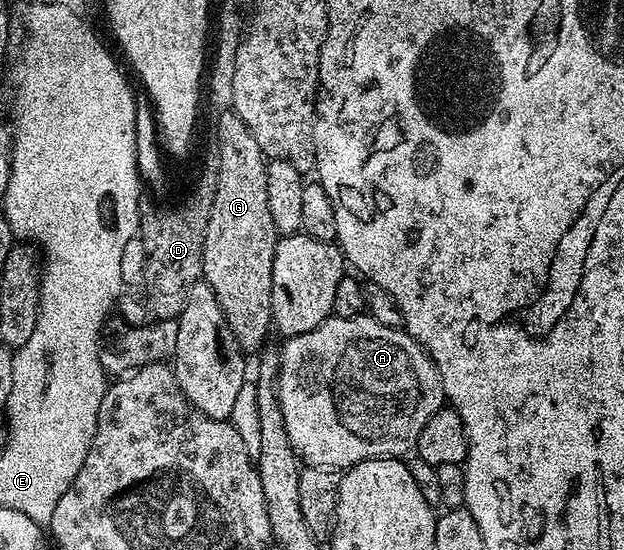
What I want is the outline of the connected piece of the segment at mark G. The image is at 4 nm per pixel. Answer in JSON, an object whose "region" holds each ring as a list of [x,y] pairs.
{"region":[[[232,109],[225,111],[217,118],[217,165],[218,191],[215,192],[214,204],[211,205],[210,218],[206,222],[205,239],[202,241],[203,281],[213,290],[218,301],[221,314],[228,324],[238,346],[242,351],[260,351],[265,337],[271,334],[273,309],[271,308],[271,272],[275,260],[275,248],[279,235],[271,220],[271,212],[267,209],[267,172],[265,153],[259,148],[255,136],[243,124],[238,114]]]}

